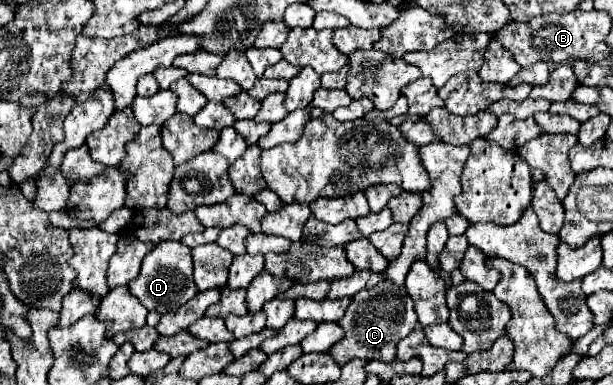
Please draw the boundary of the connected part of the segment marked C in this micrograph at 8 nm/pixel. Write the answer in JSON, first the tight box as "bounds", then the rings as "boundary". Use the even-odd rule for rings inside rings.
{"bounds":[329,281,417,365],"boundary":[[[383,281],[371,289],[359,291],[353,297],[351,307],[345,311],[343,319],[339,321],[345,325],[345,337],[335,343],[335,347],[329,351],[331,357],[345,365],[347,361],[361,357],[361,359],[379,359],[379,361],[395,361],[395,349],[397,343],[409,335],[417,327],[417,317],[413,311],[413,299],[407,293],[405,285],[395,285],[393,281]],[[355,321],[355,323],[353,323]]]}

